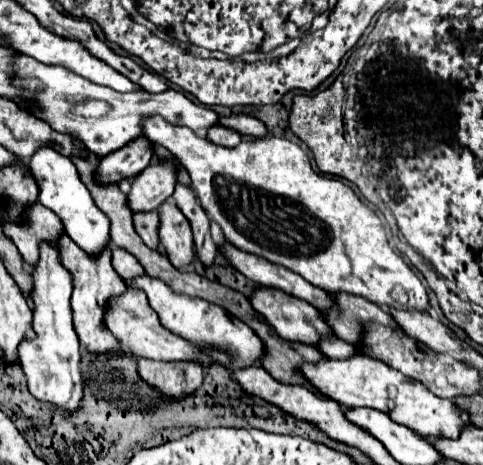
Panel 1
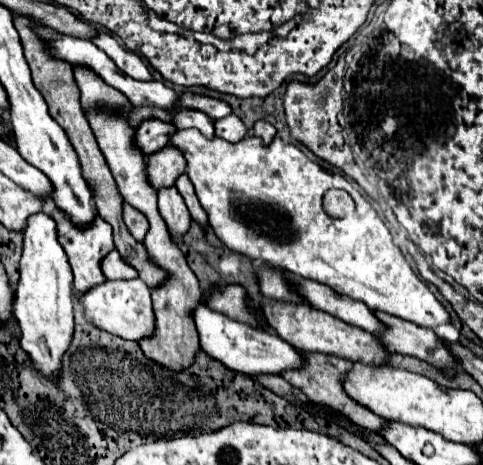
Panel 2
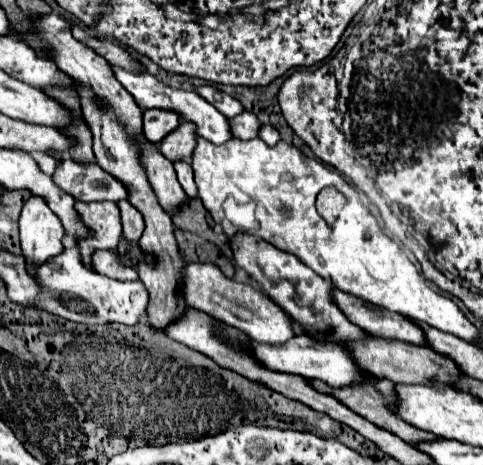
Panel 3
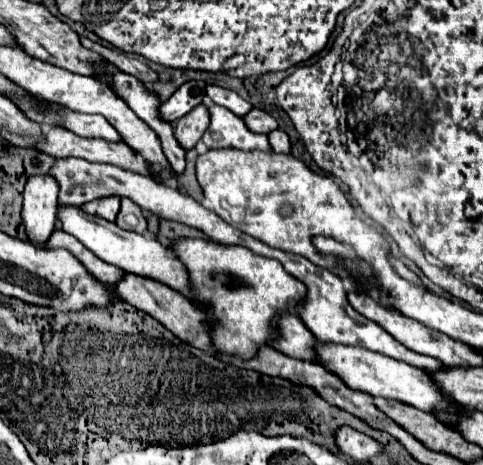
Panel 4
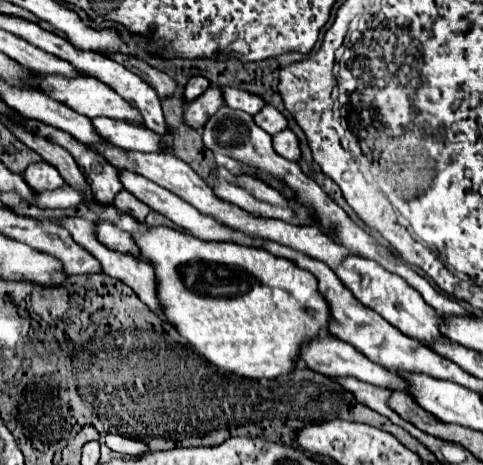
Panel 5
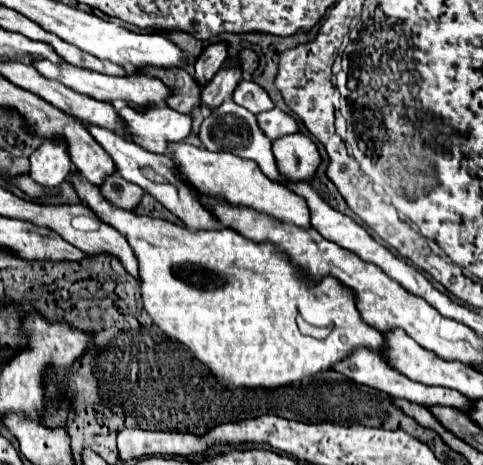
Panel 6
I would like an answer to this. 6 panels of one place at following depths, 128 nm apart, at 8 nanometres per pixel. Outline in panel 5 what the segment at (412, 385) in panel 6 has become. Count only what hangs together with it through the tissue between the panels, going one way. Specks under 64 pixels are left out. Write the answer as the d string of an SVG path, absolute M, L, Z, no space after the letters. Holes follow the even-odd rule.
M320 336L320 340L312 340L312 344L308 344L308 348L304 348L304 356L300 356L300 360L304 360L304 364L308 364L308 368L312 368L320 374L326 374L326 376L354 376L354 378L374 384L374 386L392 388L392 390L400 390L400 392L406 390L406 382L400 376L396 376L394 372L388 372L380 364L374 364L364 354L360 354L356 348L352 348L350 344L346 344L342 340L336 340L332 336Z

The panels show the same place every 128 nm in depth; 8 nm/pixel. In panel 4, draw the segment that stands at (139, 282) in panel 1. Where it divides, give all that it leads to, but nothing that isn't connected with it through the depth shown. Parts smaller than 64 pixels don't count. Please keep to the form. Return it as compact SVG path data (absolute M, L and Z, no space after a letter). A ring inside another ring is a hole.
M320 342L320 366L328 368L328 372L340 376L344 380L344 384L348 384L348 388L352 388L356 392L366 392L370 396L400 400L400 402L412 404L430 414L434 410L446 410L448 404L454 404L438 392L438 386L432 382L432 378L424 370L410 366L406 362L376 354L376 352L370 352L370 350L364 350L364 348Z

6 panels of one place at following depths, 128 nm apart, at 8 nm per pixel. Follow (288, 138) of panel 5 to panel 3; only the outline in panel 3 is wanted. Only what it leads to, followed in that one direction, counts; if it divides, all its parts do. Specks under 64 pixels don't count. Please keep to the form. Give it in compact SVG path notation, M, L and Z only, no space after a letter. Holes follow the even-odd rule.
M262 124L258 136L260 136L268 146L278 144L278 140L280 140L280 134L278 134L278 130L276 130L272 124Z

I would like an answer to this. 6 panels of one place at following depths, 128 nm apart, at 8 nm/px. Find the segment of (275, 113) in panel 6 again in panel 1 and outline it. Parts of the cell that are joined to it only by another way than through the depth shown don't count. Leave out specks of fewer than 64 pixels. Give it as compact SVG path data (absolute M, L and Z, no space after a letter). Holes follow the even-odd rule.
M212 126L212 128L208 128L206 138L212 140L212 144L220 144L220 146L226 146L226 148L238 146L240 140L242 140L238 132L230 130L230 128L224 128L224 126Z

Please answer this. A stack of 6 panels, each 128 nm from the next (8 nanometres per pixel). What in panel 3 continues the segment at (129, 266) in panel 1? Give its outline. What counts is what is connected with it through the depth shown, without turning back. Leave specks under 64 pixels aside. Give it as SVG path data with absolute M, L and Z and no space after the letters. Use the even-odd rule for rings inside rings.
M94 252L94 256L92 256L92 268L98 274L114 278L114 280L136 280L138 278L138 272L134 268L122 266L116 260L114 252Z

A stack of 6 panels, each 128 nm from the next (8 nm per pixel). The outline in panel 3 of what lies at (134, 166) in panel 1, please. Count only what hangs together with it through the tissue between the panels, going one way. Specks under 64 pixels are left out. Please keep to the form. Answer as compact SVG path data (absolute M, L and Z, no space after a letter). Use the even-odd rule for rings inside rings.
M146 110L144 112L144 136L152 142L160 142L164 136L168 136L172 130L176 130L180 124L180 118L176 112L166 110Z

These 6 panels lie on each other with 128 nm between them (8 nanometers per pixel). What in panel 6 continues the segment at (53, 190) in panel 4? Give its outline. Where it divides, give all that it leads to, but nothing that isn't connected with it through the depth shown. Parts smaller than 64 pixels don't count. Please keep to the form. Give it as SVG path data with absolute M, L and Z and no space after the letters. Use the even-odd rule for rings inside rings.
M46 140L32 156L30 156L30 172L28 176L48 188L60 186L72 168L70 156L66 152L64 142Z

